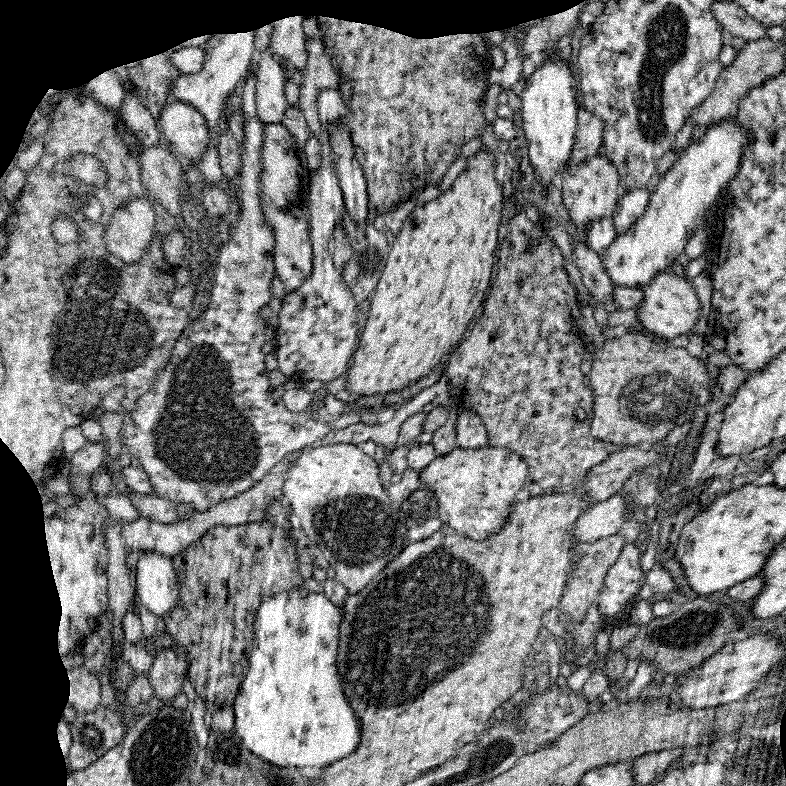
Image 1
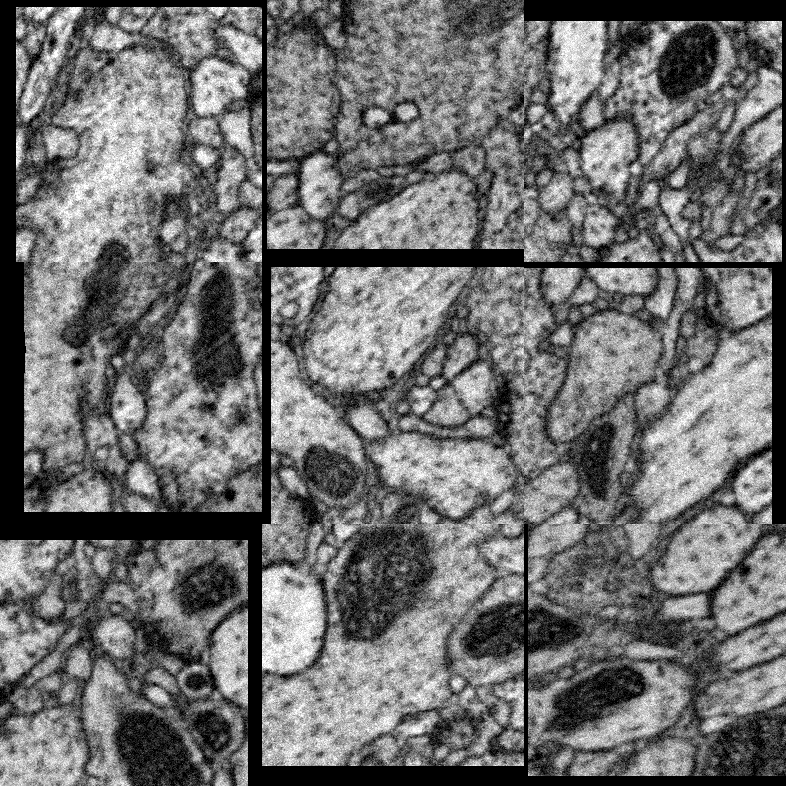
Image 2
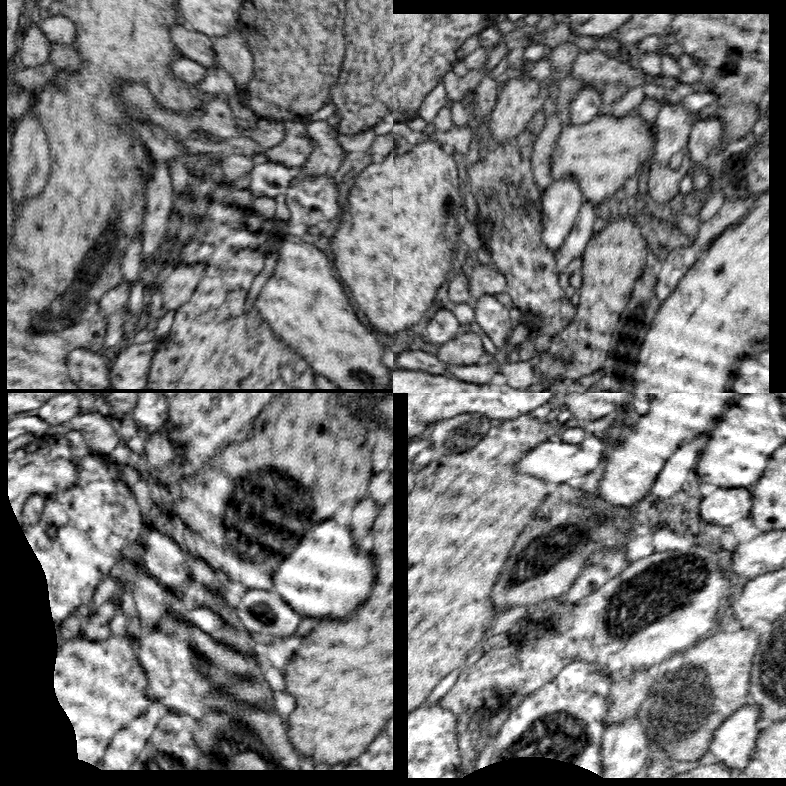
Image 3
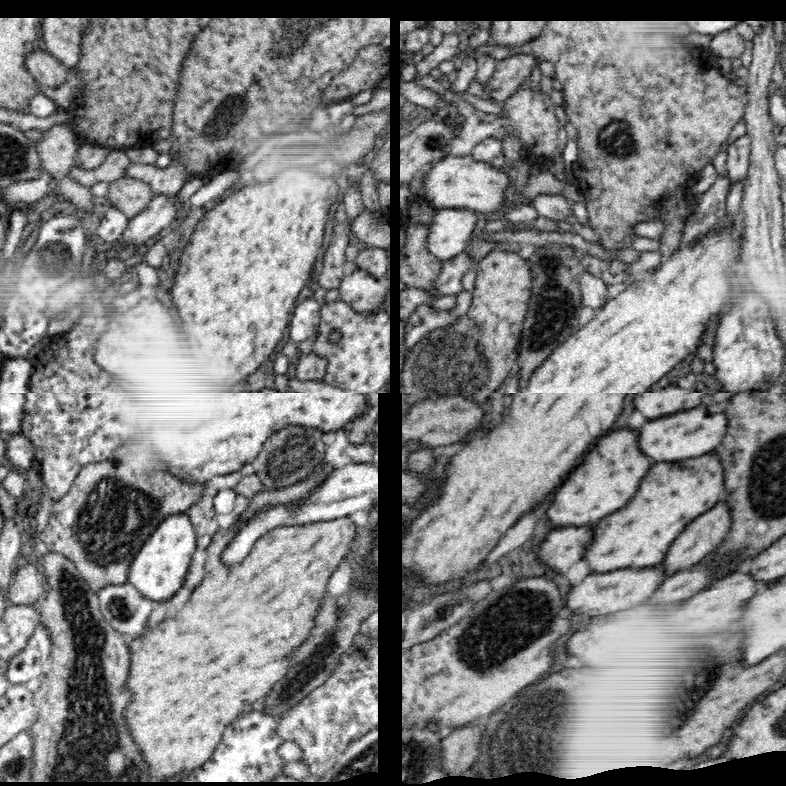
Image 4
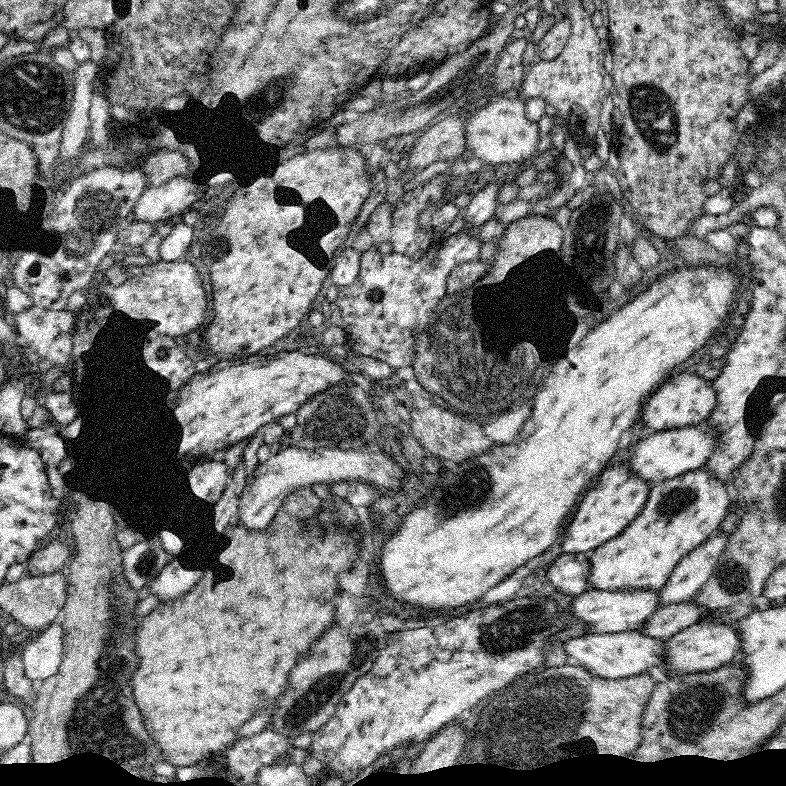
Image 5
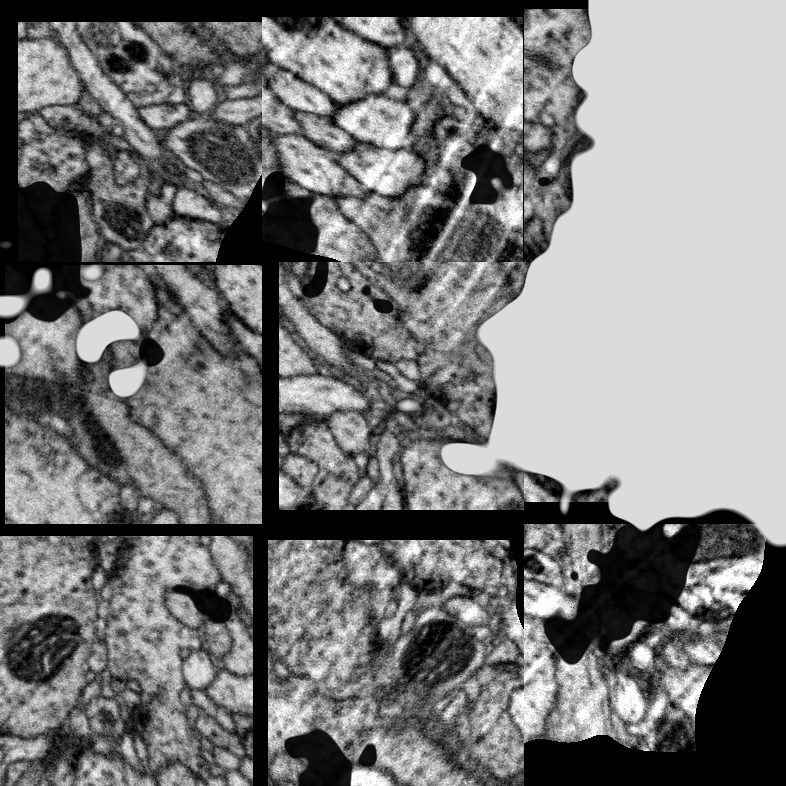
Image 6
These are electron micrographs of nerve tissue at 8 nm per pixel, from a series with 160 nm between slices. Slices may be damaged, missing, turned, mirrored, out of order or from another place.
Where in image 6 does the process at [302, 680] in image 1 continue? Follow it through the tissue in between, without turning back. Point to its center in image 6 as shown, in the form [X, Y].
[251, 290]

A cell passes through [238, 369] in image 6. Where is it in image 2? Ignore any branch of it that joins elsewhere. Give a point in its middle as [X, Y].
[392, 594]

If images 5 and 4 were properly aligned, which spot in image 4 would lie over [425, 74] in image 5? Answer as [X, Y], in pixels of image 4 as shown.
[336, 120]

